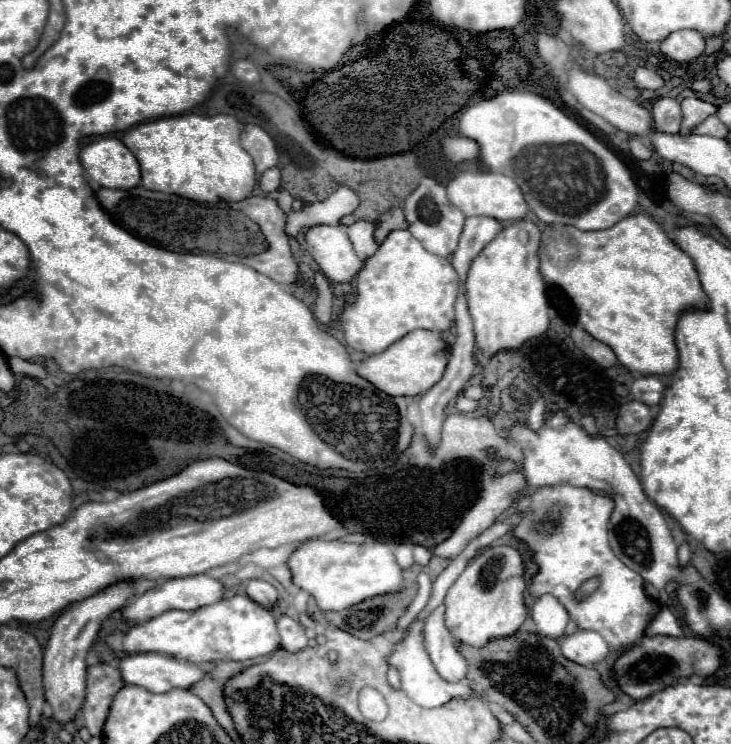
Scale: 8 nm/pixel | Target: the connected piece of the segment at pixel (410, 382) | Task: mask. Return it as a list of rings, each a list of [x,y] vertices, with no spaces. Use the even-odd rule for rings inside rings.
[[[413,330],[381,354],[369,356],[357,366],[357,372],[371,384],[377,384],[389,396],[419,396],[437,384],[445,372],[449,358],[449,344],[433,330]]]

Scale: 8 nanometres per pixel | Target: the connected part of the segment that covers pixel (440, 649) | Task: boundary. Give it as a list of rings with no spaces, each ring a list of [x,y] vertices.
[[[439,606],[425,624],[427,650],[437,672],[447,682],[461,682],[467,676],[467,662],[459,652],[459,644],[443,624],[443,612],[443,606]]]

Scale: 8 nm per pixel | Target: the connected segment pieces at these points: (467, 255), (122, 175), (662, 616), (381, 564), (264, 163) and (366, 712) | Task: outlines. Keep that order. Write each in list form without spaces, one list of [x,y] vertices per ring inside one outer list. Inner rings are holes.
[[[471,216],[465,220],[463,232],[459,236],[459,246],[451,258],[451,264],[457,270],[461,284],[467,278],[467,270],[473,258],[481,252],[481,248],[485,248],[485,244],[489,244],[497,236],[497,232],[501,232],[501,228],[501,222],[485,216]]]
[[[99,138],[79,150],[81,166],[95,186],[135,188],[141,182],[137,158],[119,138]]]
[[[661,608],[661,612],[651,620],[651,624],[647,628],[647,636],[657,636],[657,634],[665,634],[665,636],[683,634],[679,620],[673,616],[673,612],[669,608]]]
[[[309,540],[301,544],[287,560],[293,572],[293,582],[315,596],[321,610],[343,610],[363,600],[395,594],[403,590],[401,568],[387,544],[363,542],[347,544],[341,540]]]
[[[247,124],[241,132],[241,146],[251,154],[257,174],[263,174],[279,162],[277,144],[261,126]]]
[[[363,686],[357,694],[357,708],[365,720],[383,722],[389,716],[389,704],[384,703],[384,696],[373,686]]]

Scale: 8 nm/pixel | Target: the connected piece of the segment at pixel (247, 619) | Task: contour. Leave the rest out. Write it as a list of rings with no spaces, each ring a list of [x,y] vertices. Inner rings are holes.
[[[249,596],[225,598],[217,604],[203,606],[191,612],[167,610],[143,624],[133,624],[127,632],[111,632],[105,638],[109,650],[139,654],[139,652],[163,652],[177,660],[193,664],[217,662],[217,660],[249,660],[275,652],[279,648],[279,634],[275,618],[269,610],[261,608]]]

